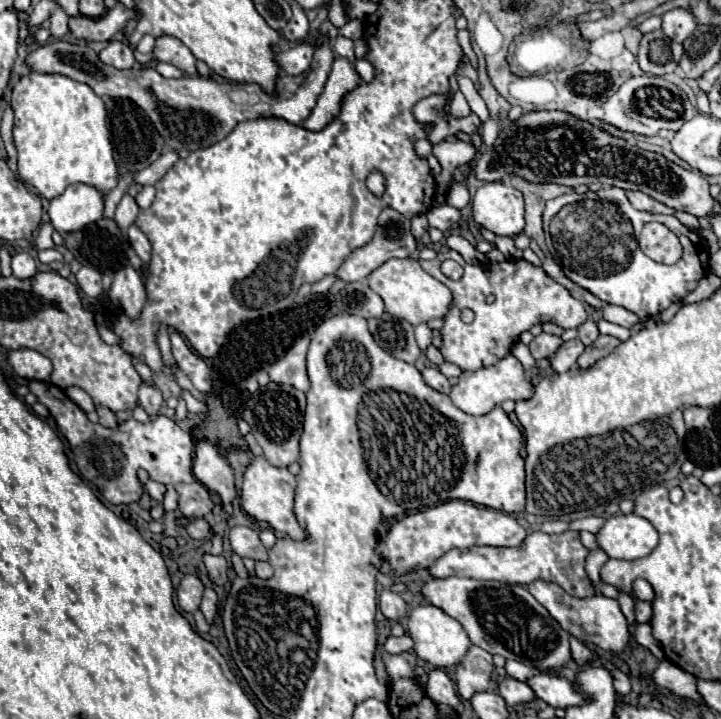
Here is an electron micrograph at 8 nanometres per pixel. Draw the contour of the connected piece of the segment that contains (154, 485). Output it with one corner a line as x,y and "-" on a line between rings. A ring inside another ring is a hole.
148,480
148,482
146,482
146,492
148,492
156,502
162,502
162,500
164,500
164,494
166,494
166,486
160,484
160,482

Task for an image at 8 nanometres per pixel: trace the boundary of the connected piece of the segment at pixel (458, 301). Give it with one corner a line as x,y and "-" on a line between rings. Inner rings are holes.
448,250
438,254
434,260
420,260
420,264
430,276
446,284
454,294
454,306
444,318
444,328
440,330
444,340
440,352
448,362
460,366
462,370
480,370
496,364
496,360
502,360
510,354
510,348
518,342
520,334
530,330
534,324
554,322
568,330
578,328
588,318
584,302
572,298
572,294
562,284
552,280
542,266
534,266
524,258
498,262
492,270
488,266
466,264
458,252
-
446,258
454,258
464,268
464,276
458,282
440,272
440,262
-
464,308
474,310
476,318
472,324
464,324
460,320
460,312

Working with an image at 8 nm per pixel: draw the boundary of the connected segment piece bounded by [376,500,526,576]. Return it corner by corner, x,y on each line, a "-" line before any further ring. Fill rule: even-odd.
448,500
426,512
406,514
398,518
386,536
376,540
376,554
390,564
390,572
396,576
430,568
440,556
452,548
470,546
520,546
526,538
526,530
516,522
514,516
486,506
476,506
464,500

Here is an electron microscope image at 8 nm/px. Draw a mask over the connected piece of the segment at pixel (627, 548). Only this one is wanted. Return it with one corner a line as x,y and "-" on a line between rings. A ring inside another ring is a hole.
616,514
606,520
596,540
610,558
636,560
648,556
656,548
658,532
642,516

